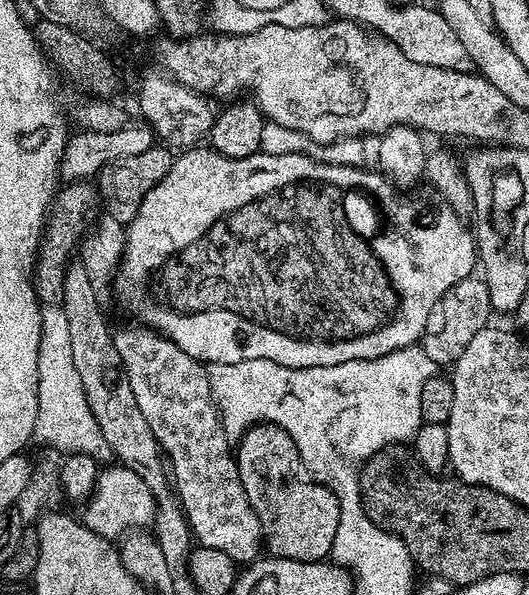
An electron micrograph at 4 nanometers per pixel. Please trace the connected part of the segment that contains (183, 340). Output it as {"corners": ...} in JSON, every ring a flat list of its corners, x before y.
{"corners":[[199,145,193,149,183,150,175,158,166,176,149,191,144,197,144,201,140,201,140,209,132,222,126,227,126,248,122,250,122,261,118,264,116,284,118,283,119,289,126,294,126,299,130,302,131,309,139,311,142,314,141,322,149,327,151,331,157,331,165,339,171,339,176,345,180,345,180,349,184,349,184,353,188,353,188,357,198,360,203,365,267,359,268,361,276,361,285,367,327,367,328,365,347,363,353,359,375,359,376,357,387,355,392,351,399,351,401,347,415,346,421,340,422,334,426,331,428,317,432,313,432,309,440,301,440,297,444,297,444,293,448,289,452,289,452,285,456,285,456,281,464,281,475,274,476,239,472,234,471,228,469,231,462,224,465,223,463,216,458,215,446,203,434,197,429,199,428,196,422,195,419,199,412,200,411,203,406,199,398,199,397,193,399,194,399,192,396,190,395,184,378,169,365,171,362,167,345,167,342,163,321,163,320,160,313,159,310,155,297,155,294,151,286,151,283,155,266,154,259,153,252,157,233,159,232,157,224,157,220,153,216,153,206,145]]}

